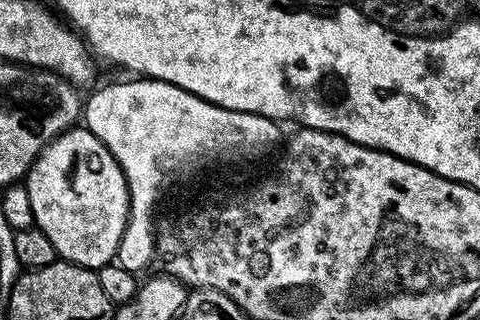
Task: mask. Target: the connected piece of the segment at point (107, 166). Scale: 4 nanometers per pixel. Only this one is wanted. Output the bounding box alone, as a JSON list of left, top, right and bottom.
[23,125,129,269]

